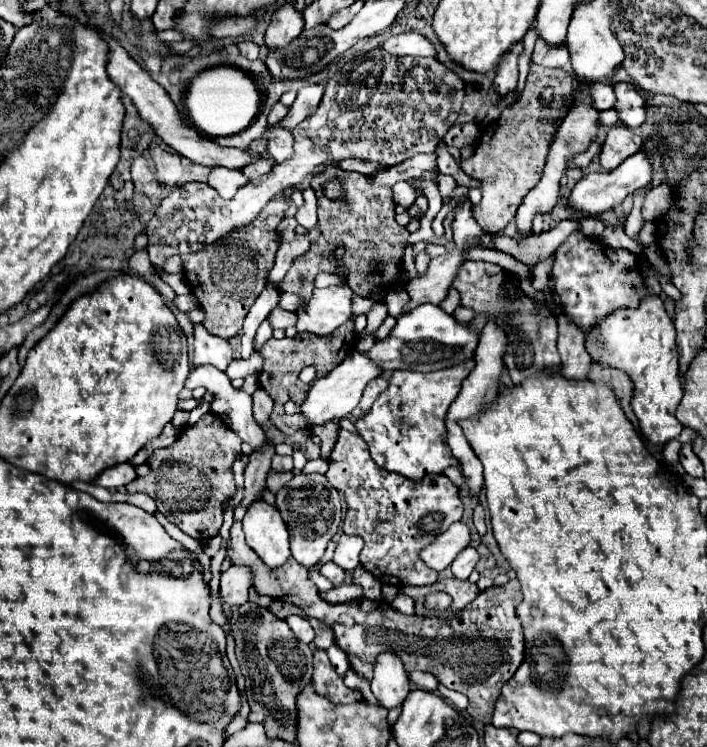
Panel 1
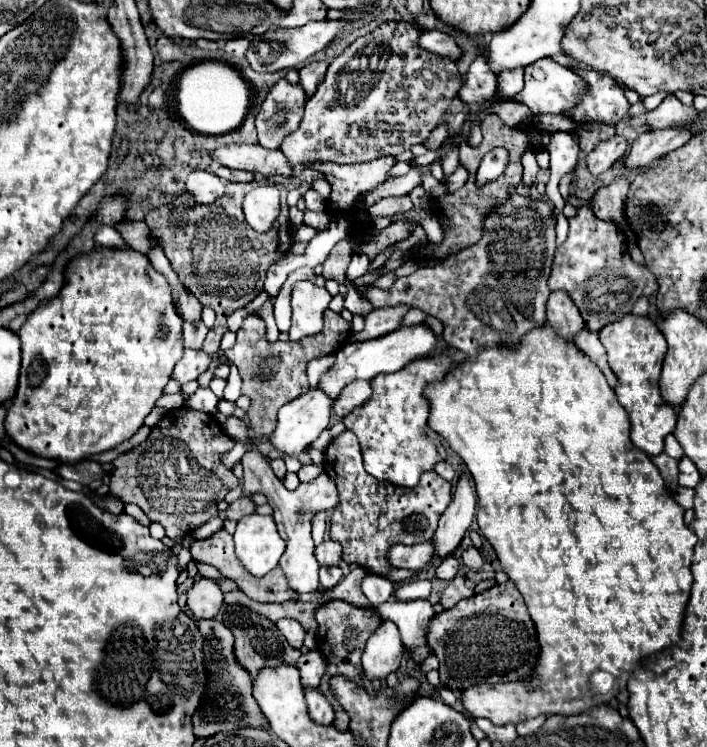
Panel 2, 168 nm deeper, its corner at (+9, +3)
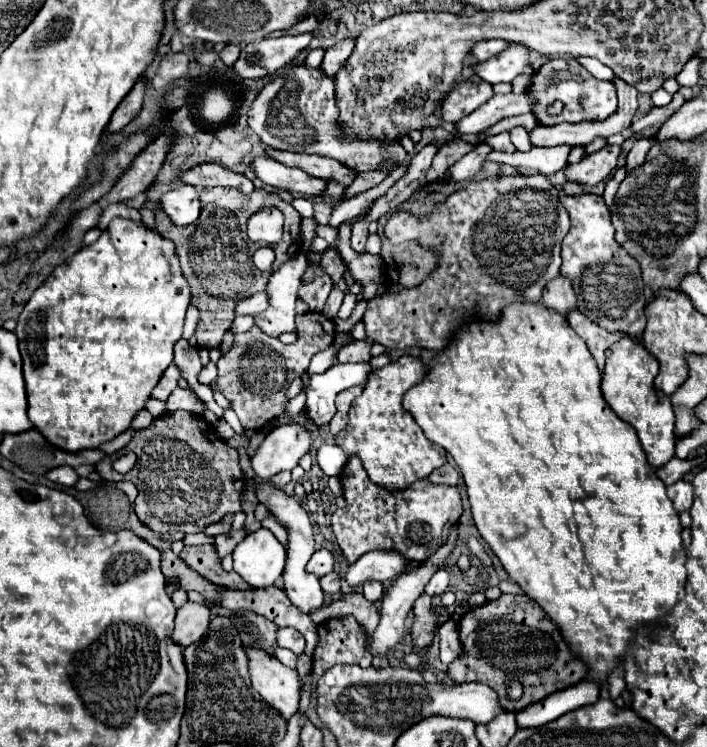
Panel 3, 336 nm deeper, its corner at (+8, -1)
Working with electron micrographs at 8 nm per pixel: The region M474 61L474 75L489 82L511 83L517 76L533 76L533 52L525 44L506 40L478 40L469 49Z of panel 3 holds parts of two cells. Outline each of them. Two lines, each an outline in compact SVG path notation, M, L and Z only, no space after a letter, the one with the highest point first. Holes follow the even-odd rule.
M478 40L475 45L470 47L468 54L474 63L484 63L495 54L500 53L502 49L505 49L506 45L508 45L506 40Z
M511 42L484 63L474 63L474 75L489 82L511 83L517 76L533 76L534 70L531 66L533 52L525 44Z

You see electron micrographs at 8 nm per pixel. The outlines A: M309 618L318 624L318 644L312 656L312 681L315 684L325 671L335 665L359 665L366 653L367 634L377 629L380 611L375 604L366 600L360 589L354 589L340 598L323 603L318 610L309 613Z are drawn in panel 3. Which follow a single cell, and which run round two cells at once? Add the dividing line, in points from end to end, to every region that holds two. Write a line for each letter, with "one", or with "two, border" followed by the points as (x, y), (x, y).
A: two, border (320, 625), (331, 617), (347, 613), (351, 614), (367, 633)

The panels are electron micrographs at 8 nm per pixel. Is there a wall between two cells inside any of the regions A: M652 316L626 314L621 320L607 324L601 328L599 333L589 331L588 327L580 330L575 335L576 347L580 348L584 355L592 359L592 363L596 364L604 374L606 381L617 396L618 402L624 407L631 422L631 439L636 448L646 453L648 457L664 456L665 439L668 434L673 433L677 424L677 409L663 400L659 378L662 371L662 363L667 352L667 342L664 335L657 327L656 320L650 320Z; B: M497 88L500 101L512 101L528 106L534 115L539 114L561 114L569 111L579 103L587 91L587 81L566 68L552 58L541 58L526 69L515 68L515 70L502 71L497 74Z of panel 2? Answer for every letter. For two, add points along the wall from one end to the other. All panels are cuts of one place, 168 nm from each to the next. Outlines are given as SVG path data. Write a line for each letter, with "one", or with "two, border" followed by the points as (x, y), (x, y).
A: two, border (599, 333), (598, 337), (606, 352), (608, 367), (617, 380), (614, 388)
B: two, border (525, 69), (523, 86), (519, 91), (506, 99)

